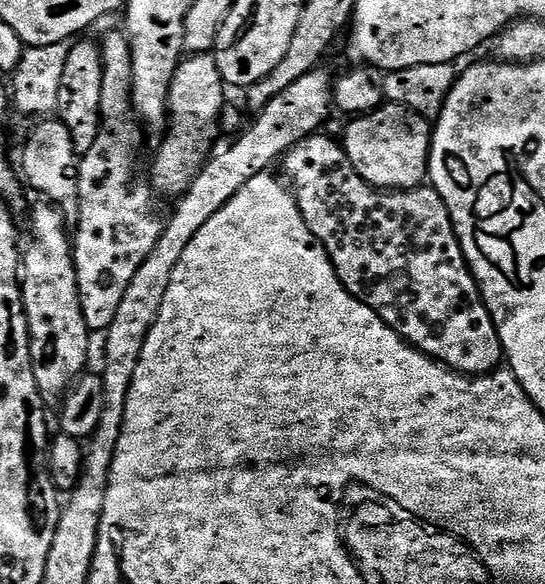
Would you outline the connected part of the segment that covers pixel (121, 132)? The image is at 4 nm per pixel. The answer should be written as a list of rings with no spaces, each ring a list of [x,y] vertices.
[[[122,31],[111,32],[101,40],[103,50],[103,85],[101,86],[101,110],[103,122],[99,125],[97,142],[78,157],[80,182],[80,216],[73,228],[73,255],[79,287],[79,301],[88,329],[95,334],[106,333],[107,327],[121,306],[121,297],[129,290],[133,274],[137,274],[141,262],[153,254],[153,246],[161,238],[165,220],[159,217],[155,205],[156,193],[150,183],[135,180],[139,176],[139,151],[143,148],[144,129],[133,115],[131,106],[131,41]]]

